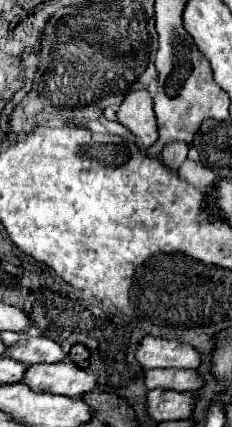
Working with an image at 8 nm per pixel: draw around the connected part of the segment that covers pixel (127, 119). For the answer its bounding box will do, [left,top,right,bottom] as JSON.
[117,89,159,149]

